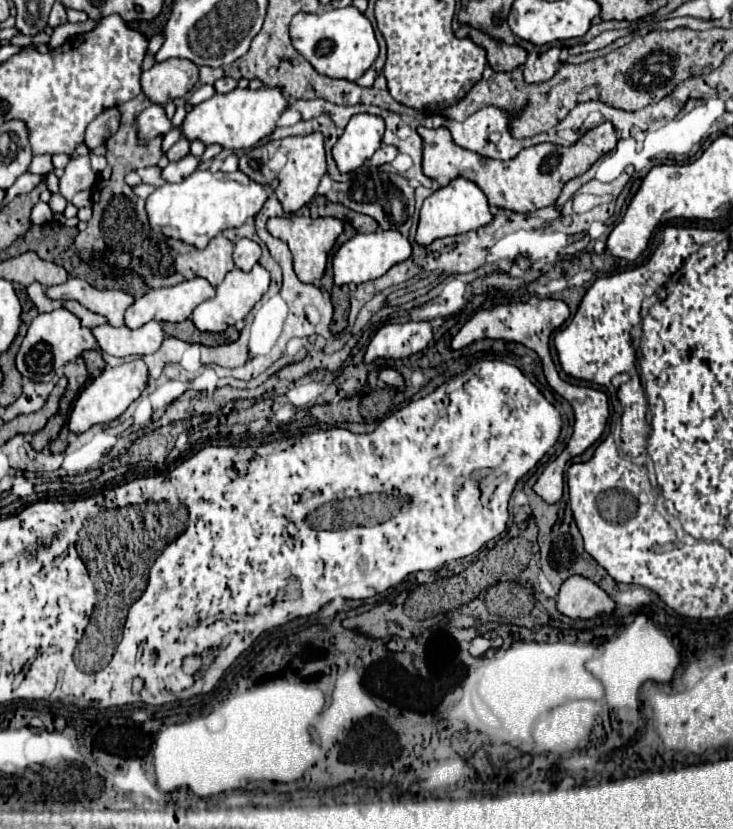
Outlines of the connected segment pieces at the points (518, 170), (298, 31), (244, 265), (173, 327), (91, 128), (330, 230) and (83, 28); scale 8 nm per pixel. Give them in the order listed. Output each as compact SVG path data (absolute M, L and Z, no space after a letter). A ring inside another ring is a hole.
M603 122L589 130L579 142L573 146L557 146L557 144L535 144L529 148L523 148L515 158L511 160L491 160L485 156L479 156L471 150L465 150L457 146L449 134L447 128L417 128L421 140L423 140L423 172L425 176L437 180L441 186L447 186L453 178L467 178L475 182L485 196L489 198L491 206L529 214L539 208L555 204L559 198L563 186L575 178L587 172L603 154L611 152L617 146L615 128L611 122Z
M355 6L327 10L321 14L295 14L291 20L291 42L293 48L303 54L311 66L331 78L357 80L365 70L371 68L379 54L375 32L371 22ZM315 16L317 16L317 34L315 34Z
M241 238L235 242L235 252L233 252L233 262L237 268L243 272L249 272L261 258L261 246L249 238Z
M185 320L185 322L179 322L179 324L173 324L173 322L163 322L163 332L167 336L175 336L179 340L185 340L185 342L197 342L197 344L217 344L217 336L215 334L209 334L209 332L199 332L191 320Z
M111 108L111 110L105 110L103 114L99 114L87 126L87 134L85 134L87 148L93 150L93 148L105 144L105 140L119 130L119 118L121 118L121 112L117 108Z
M283 216L283 218L269 218L267 230L271 236L283 240L289 244L289 250L293 254L295 274L301 282L317 282L327 266L329 252L335 246L337 236L343 232L343 222L337 218L305 218L305 216Z
M87 20L85 24L61 24L53 34L51 34L51 40L49 40L49 48L53 50L53 48L57 48L57 46L61 46L67 38L71 38L73 34L85 34L85 32L89 32L89 30L93 30L97 24L95 24L95 20Z

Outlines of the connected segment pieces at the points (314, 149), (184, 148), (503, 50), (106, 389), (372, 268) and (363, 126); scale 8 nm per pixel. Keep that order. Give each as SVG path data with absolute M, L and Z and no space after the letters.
M311 132L307 136L291 136L277 142L267 142L261 146L255 146L249 154L241 156L239 170L245 172L251 180L259 184L269 184L269 178L275 176L275 168L279 168L279 202L287 214L297 212L303 208L315 194L321 178L327 172L325 162L325 148L323 148L323 134Z
M181 138L179 142L175 142L169 150L167 150L167 158L173 162L173 160L181 160L183 156L189 154L189 140L187 138Z
M471 28L469 38L487 50L487 62L497 72L511 72L511 70L523 66L527 60L525 48L521 48L517 44L505 44L501 40L489 38L485 32L481 32L477 28Z
M141 358L115 366L115 368L105 366L101 376L97 376L75 400L73 412L69 416L69 430L75 434L81 434L95 424L105 424L109 420L119 418L131 406L131 402L135 402L139 398L139 394L145 390L143 384L147 384L147 366Z
M377 230L371 234L355 234L333 254L333 274L335 284L361 284L383 276L391 266L407 260L411 256L409 240L397 230Z
M355 114L333 146L333 158L339 166L339 172L351 172L369 160L381 146L383 132L383 118L373 114Z

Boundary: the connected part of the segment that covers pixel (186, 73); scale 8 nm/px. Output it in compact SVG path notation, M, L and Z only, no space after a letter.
M169 58L157 62L141 74L141 88L155 104L167 104L185 96L199 80L199 68L185 58Z

